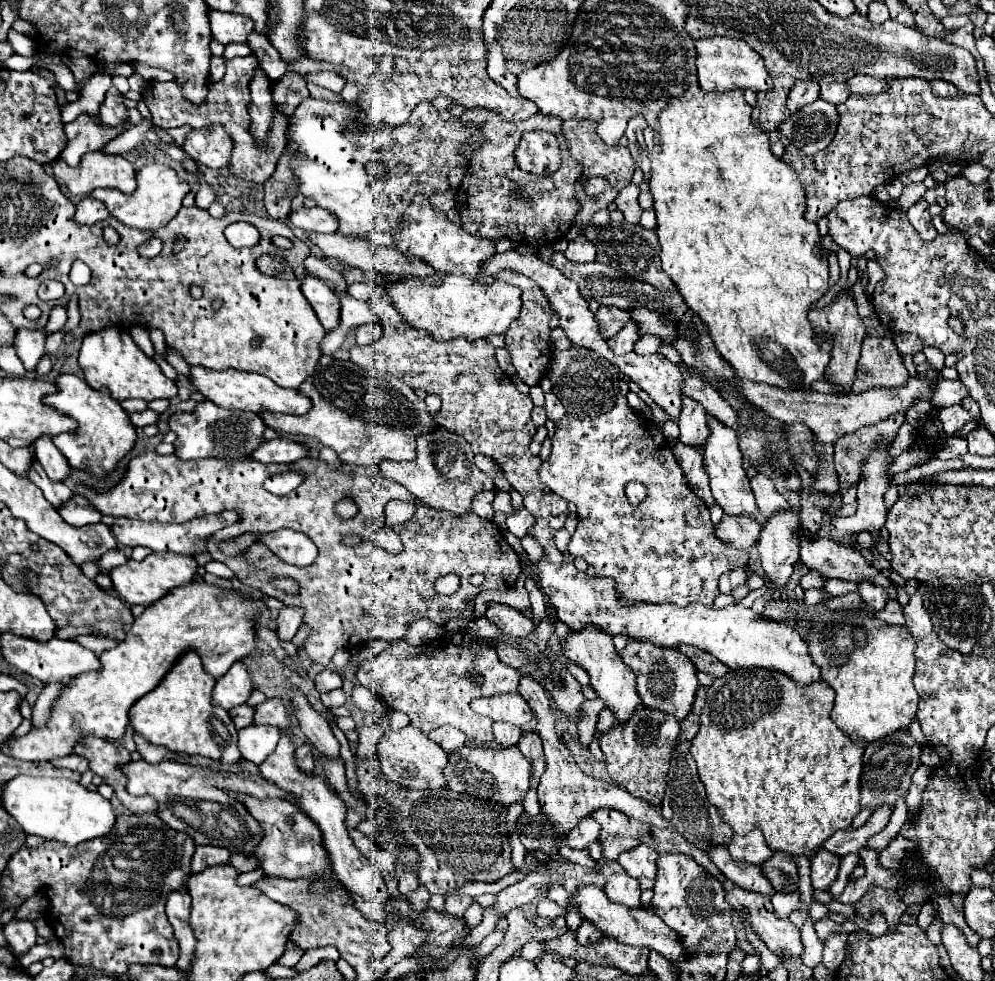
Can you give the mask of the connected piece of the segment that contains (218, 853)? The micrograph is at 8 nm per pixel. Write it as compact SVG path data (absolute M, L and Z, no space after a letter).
M196 847L192 857L192 873L200 873L210 865L224 865L230 859L230 851L222 847Z

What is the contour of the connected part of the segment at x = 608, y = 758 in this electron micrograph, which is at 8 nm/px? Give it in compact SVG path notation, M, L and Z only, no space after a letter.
M638 707L628 721L614 723L608 731L598 737L600 749L604 753L606 769L612 781L636 797L660 805L662 793L666 789L666 773L670 765L672 751L676 749L676 739L680 735L680 721L670 713Z

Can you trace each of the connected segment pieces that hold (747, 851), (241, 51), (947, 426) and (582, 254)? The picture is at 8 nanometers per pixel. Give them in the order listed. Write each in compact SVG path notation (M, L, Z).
M760 829L750 831L748 835L732 835L728 851L734 861L746 861L752 865L760 865L772 855L772 849L766 845L766 839L762 837Z
M242 43L242 45L226 45L224 57L226 59L234 59L234 57L246 57L250 53L252 53L252 49L246 43Z
M952 405L952 407L938 409L938 419L940 419L942 427L944 427L944 433L948 437L952 437L964 423L968 423L970 415L960 405Z
M578 235L576 239L568 241L568 247L564 251L564 257L568 261L578 261L578 263L588 263L588 261L594 261L596 257L596 247L584 237L584 235Z

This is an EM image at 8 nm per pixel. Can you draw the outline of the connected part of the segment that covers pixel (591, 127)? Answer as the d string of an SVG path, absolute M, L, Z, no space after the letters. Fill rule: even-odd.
M568 119L562 125L562 135L568 143L570 155L584 167L584 175L586 177L592 177L592 175L606 177L610 181L610 185L618 191L618 189L622 189L624 185L628 185L632 181L632 173L634 173L632 155L630 155L628 147L620 147L620 145L610 147L610 145L606 145L598 137L596 127L598 125L594 125L594 121L590 121L590 119Z

